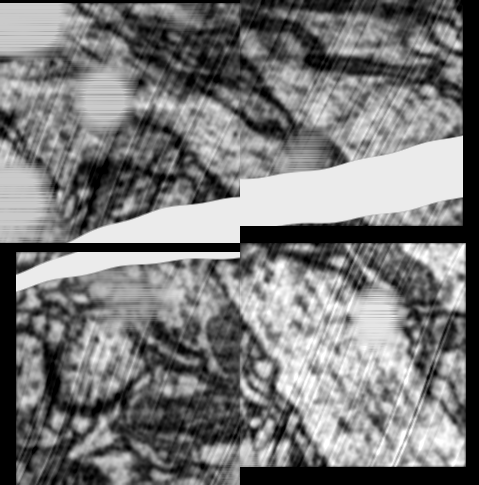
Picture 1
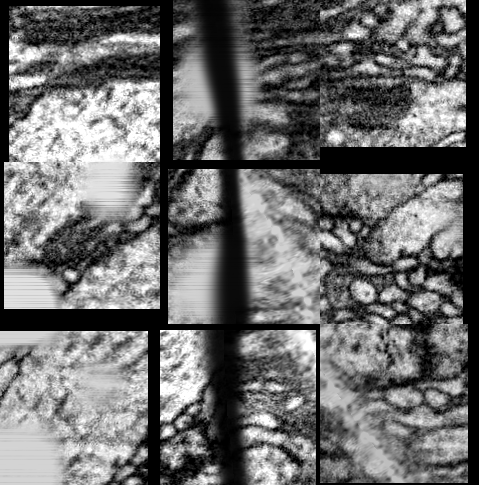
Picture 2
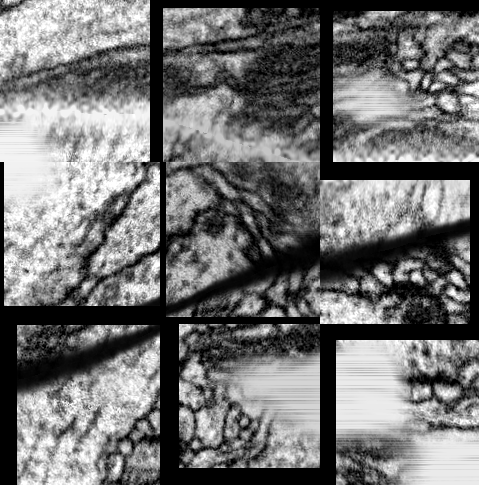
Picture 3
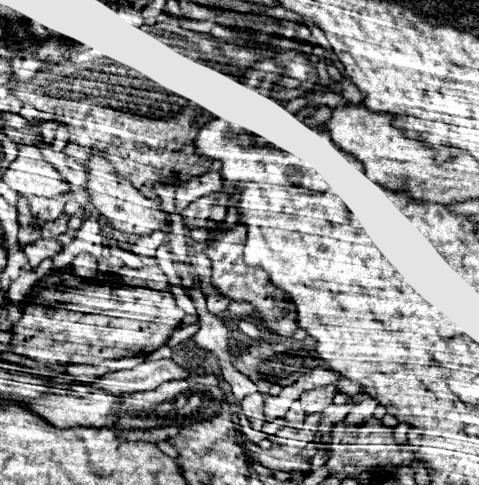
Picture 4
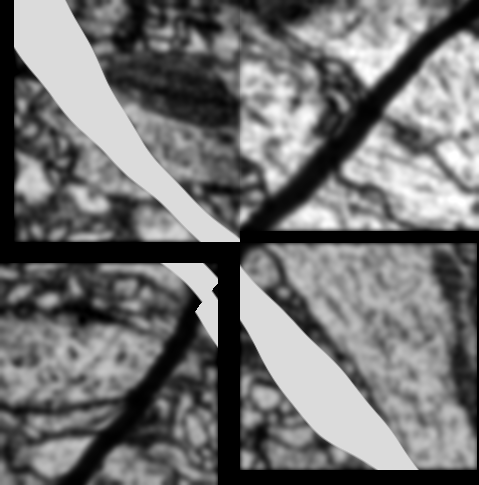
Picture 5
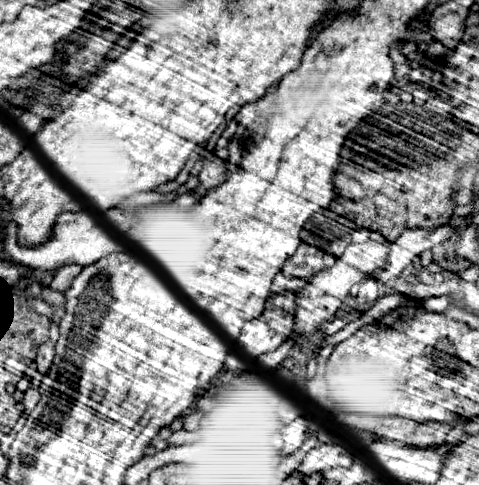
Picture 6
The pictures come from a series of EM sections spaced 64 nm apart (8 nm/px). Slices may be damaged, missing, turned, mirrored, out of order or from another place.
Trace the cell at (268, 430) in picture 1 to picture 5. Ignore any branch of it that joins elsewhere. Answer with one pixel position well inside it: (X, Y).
(263, 397)

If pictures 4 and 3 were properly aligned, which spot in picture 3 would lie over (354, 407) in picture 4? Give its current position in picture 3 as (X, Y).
(155, 422)

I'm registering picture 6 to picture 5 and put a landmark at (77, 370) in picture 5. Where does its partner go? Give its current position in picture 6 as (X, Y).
(403, 378)

